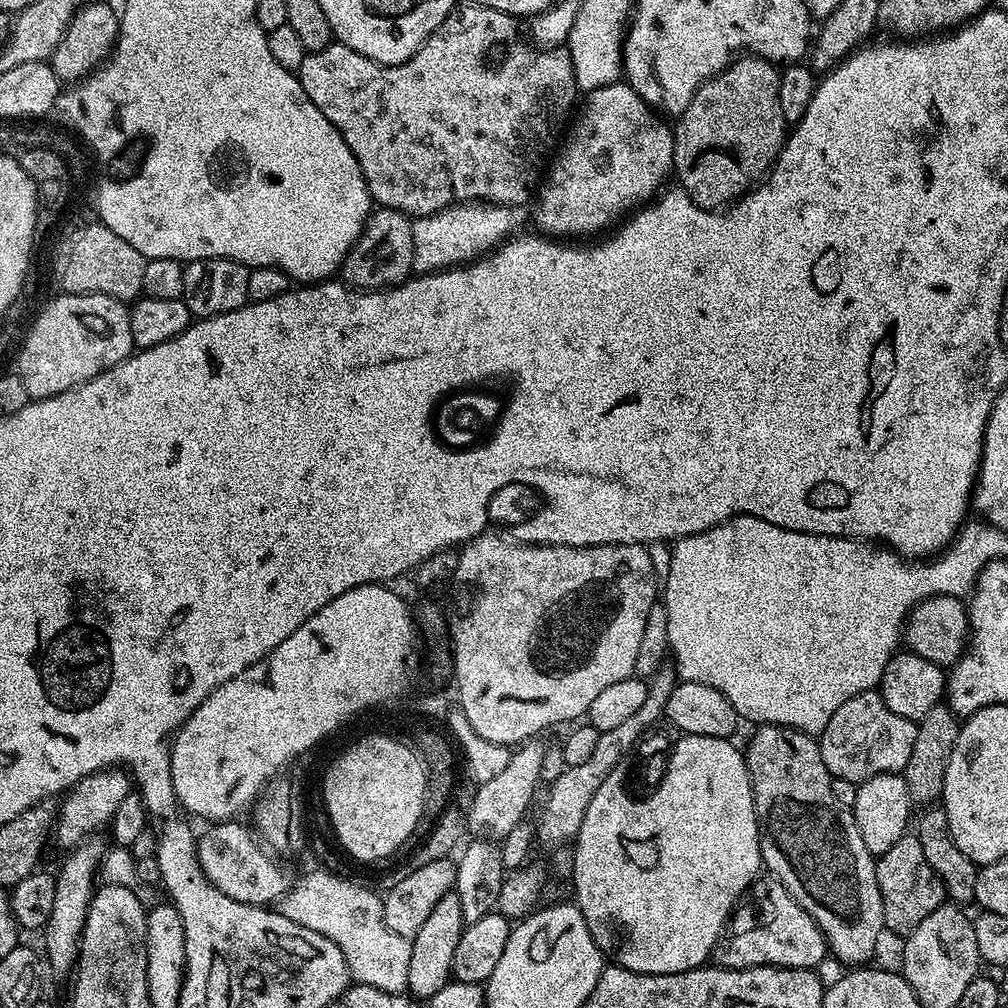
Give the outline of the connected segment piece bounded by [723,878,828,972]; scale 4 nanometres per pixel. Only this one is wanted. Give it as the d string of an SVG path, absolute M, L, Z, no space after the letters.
M771 878L764 879L759 884L768 907L768 921L738 933L729 942L723 967L729 972L808 972L815 966L816 959L821 959L828 945L822 930L780 883Z

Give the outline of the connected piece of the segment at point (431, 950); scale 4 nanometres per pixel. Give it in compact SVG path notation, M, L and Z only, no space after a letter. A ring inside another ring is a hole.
M455 890L448 892L440 901L435 904L432 911L426 918L426 923L418 929L418 934L414 934L410 939L412 949L410 950L410 966L406 968L406 978L402 989L405 996L409 996L414 1002L422 1006L430 1006L438 998L438 994L445 992L453 983L452 976L456 972L456 951L458 942L462 938L466 925L462 918L462 902L458 900Z

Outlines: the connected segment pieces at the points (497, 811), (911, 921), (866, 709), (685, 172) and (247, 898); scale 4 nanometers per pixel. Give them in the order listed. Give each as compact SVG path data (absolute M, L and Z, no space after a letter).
M529 738L519 745L509 755L506 766L499 774L494 774L490 782L476 784L476 793L472 796L472 801L466 804L468 816L467 831L473 837L483 838L493 842L503 842L506 834L514 830L525 819L528 807L532 804L532 799L536 796L536 787L540 784L540 775L546 772L544 766L545 745L540 745L541 741L536 738Z
M905 834L876 860L876 877L878 890L882 894L882 910L884 926L890 933L907 938L922 922L922 918L930 918L934 910L945 903L944 887L934 870L926 862L922 854L922 842L915 834Z
M879 691L863 692L850 702L842 702L838 710L834 710L834 718L826 722L826 730L818 737L822 762L826 762L826 770L834 778L846 778L859 785L862 780L869 780L883 772L903 773L906 762L910 762L910 750L914 746L917 721L902 718L902 714L894 714L885 706Z
M751 54L741 55L733 59L723 72L704 81L694 94L690 106L686 106L686 110L675 121L674 176L680 179L677 180L679 187L699 208L720 210L739 200L757 181L769 175L776 159L780 157L786 139L786 121L778 102L780 73L781 69L771 60Z
M216 822L205 836L199 837L196 853L200 859L200 869L205 878L226 898L234 898L234 902L275 905L281 896L290 891L288 876L279 864L277 857L257 837L251 827L243 828L240 822Z

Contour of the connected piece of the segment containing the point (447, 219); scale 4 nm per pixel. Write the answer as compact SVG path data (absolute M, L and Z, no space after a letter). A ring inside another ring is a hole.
M504 204L452 205L429 216L418 216L412 220L414 234L413 269L417 273L439 272L480 259L481 256L499 249L505 240L517 235L524 224L523 211L508 208Z

